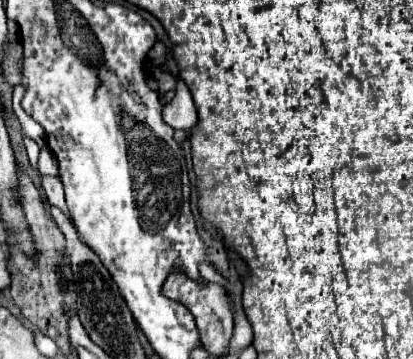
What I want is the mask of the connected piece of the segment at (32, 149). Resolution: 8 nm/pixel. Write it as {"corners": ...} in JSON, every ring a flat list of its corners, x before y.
{"corners":[[22,131,22,142,26,148,27,155,30,161,30,165,32,165,32,169,38,173,38,153,40,153,40,147,36,145,36,142,28,137,26,137]]}

